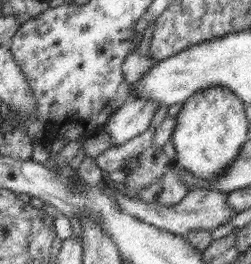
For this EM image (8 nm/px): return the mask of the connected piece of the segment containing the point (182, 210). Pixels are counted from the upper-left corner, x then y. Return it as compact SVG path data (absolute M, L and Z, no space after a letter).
M194 188L173 206L158 205L142 201L139 197L129 198L116 191L109 192L115 199L119 210L124 214L132 215L143 223L150 224L158 229L169 231L174 235L187 236L191 231L214 231L217 227L227 225L230 218L235 215L227 200L227 194L216 190Z

